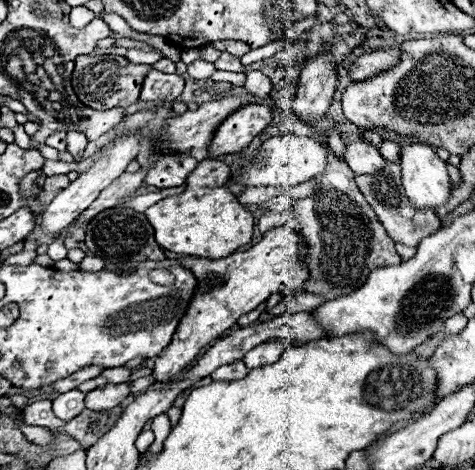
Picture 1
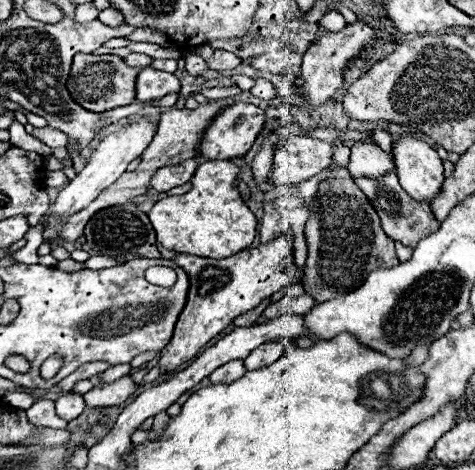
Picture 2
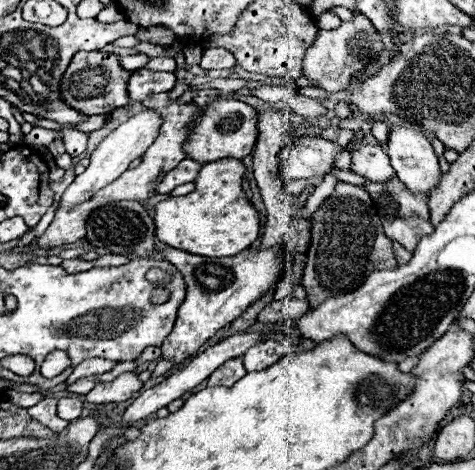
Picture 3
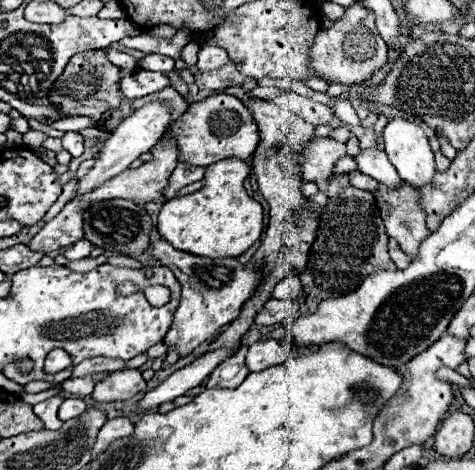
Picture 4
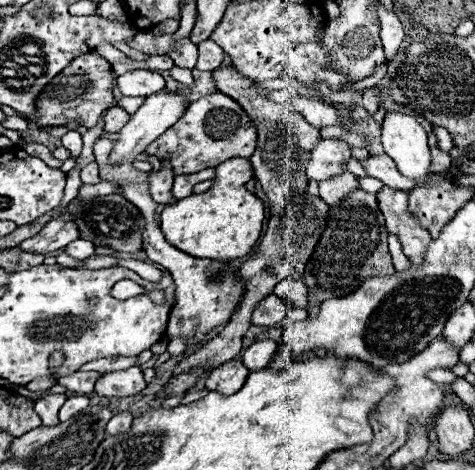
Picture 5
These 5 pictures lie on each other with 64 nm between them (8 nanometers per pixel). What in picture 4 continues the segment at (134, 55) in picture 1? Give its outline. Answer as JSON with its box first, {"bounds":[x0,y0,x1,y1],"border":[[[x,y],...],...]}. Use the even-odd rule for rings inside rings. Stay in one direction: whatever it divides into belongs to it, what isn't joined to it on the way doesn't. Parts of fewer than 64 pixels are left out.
{"bounds":[104,48,136,70],"border":[[[104,48],[104,52],[106,52],[106,56],[108,56],[108,60],[112,64],[116,64],[116,66],[120,66],[124,70],[134,70],[136,68],[136,58],[128,56],[124,52],[118,52],[118,50],[110,50],[110,48]]]}

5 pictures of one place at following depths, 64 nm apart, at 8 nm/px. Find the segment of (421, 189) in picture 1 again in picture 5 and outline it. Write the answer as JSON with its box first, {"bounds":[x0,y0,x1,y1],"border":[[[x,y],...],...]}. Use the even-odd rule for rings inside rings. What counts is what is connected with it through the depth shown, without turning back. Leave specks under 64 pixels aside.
{"bounds":[382,112,432,178],"border":[[[388,112],[382,122],[382,144],[402,176],[426,178],[432,158],[426,132],[414,116]]]}

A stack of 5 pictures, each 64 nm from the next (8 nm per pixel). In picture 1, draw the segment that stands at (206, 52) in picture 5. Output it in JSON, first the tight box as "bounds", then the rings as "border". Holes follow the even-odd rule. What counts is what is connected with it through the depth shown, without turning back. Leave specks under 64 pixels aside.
{"bounds":[214,52,242,72],"border":[[[222,52],[222,54],[220,54],[220,58],[214,62],[214,66],[216,66],[218,70],[240,72],[240,68],[242,68],[242,62],[240,62],[240,58],[236,58],[236,56],[228,54],[228,52]]]}

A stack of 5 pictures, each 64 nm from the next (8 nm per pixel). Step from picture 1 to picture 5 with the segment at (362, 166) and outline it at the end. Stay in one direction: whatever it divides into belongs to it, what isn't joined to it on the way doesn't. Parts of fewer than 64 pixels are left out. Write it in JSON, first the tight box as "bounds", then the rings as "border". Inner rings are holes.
{"bounds":[362,154,446,190],"border":[[[376,154],[376,156],[370,156],[362,162],[364,170],[368,172],[368,176],[372,178],[378,178],[382,180],[386,186],[394,188],[394,190],[414,190],[414,188],[422,188],[422,186],[428,186],[428,184],[434,184],[438,176],[444,176],[446,172],[430,172],[428,178],[420,178],[420,180],[412,180],[412,178],[406,178],[398,172],[396,164],[386,156],[386,154]]]}

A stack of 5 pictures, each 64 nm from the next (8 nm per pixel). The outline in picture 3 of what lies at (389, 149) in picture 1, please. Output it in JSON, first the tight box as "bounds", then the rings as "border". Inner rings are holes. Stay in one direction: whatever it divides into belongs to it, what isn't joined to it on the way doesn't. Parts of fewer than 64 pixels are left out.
{"bounds":[371,121,389,147],"border":[[[384,121],[375,122],[371,129],[372,135],[382,144],[383,147],[385,147],[388,140],[388,132],[389,128]]]}

